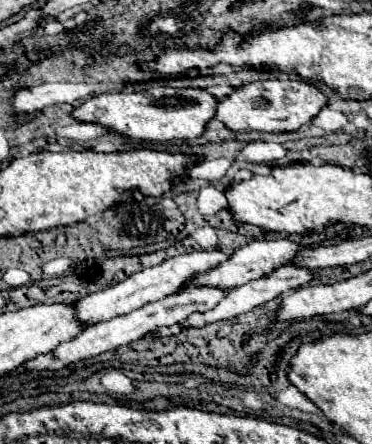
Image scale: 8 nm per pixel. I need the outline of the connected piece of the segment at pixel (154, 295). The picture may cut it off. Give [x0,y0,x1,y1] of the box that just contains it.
[73,249,229,323]

